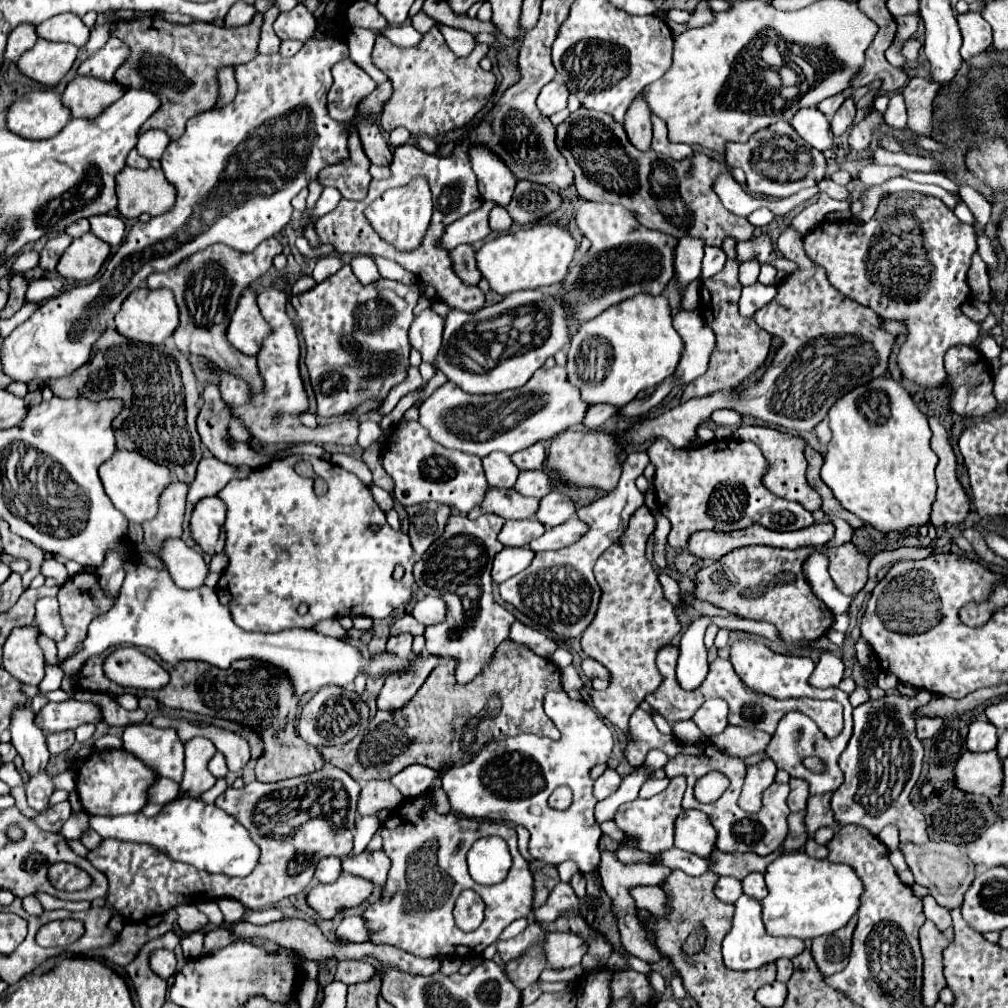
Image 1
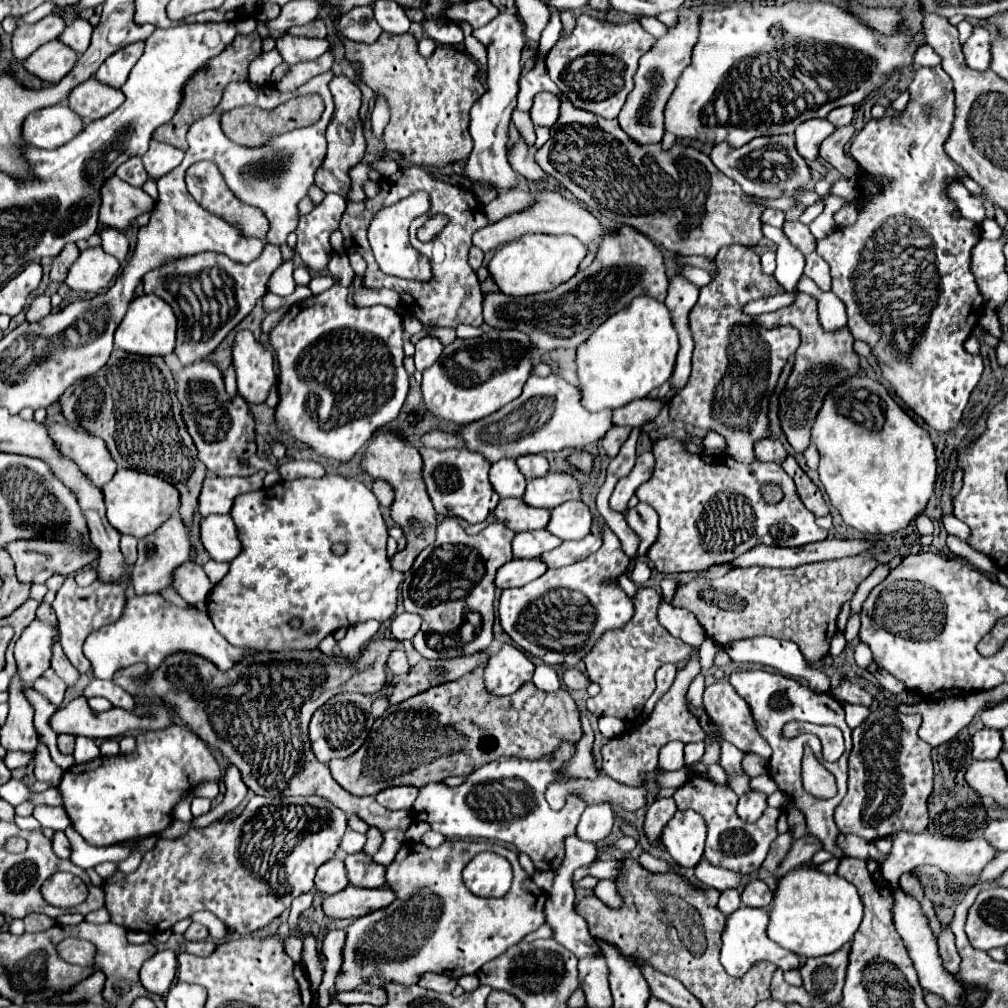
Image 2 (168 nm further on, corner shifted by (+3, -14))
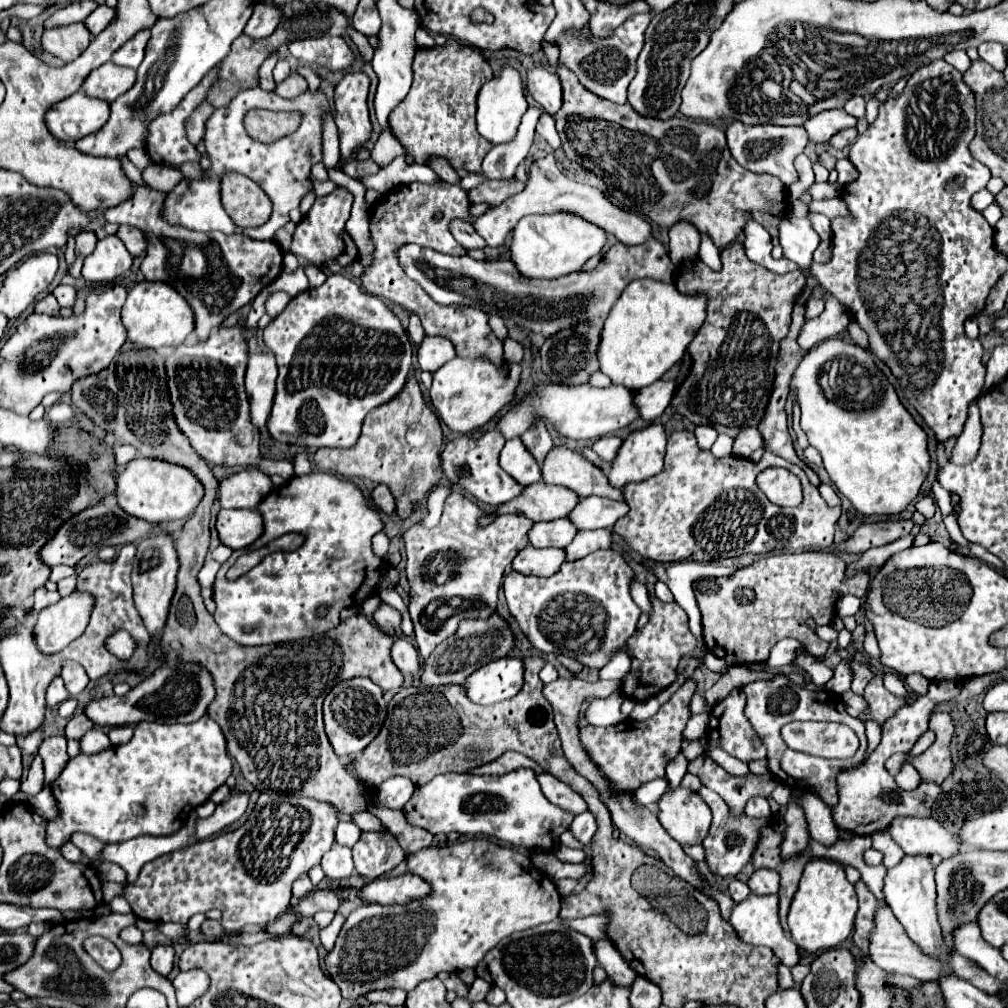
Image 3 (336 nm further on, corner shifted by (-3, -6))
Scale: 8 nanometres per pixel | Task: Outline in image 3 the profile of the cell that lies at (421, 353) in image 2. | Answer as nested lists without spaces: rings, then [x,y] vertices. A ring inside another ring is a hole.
[[[427,335],[421,341],[419,353],[417,353],[421,369],[429,373],[435,373],[441,365],[445,365],[453,357],[455,357],[455,347],[451,347],[449,339],[443,339],[439,335],[433,335],[433,337]]]

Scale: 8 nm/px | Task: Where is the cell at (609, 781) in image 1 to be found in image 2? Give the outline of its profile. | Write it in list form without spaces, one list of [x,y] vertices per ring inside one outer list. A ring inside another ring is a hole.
[[[609,803],[587,807],[581,815],[575,835],[583,841],[597,843],[611,833],[613,821],[615,821],[615,815],[613,815],[613,809],[609,809]]]

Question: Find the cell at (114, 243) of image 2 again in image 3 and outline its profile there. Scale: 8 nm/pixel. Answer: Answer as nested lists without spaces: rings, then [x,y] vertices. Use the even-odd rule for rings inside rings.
[[[121,225],[119,231],[117,231],[117,237],[123,241],[123,245],[127,247],[127,251],[129,251],[133,257],[141,255],[141,253],[145,251],[145,247],[147,247],[143,233],[141,233],[139,229],[135,229],[135,227]]]

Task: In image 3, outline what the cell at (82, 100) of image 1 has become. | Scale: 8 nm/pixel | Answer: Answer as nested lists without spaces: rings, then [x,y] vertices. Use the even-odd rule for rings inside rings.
[[[107,61],[105,65],[97,67],[89,73],[83,83],[83,91],[89,97],[99,97],[107,103],[113,103],[119,95],[127,93],[135,85],[135,71],[127,67],[117,67],[115,63]]]

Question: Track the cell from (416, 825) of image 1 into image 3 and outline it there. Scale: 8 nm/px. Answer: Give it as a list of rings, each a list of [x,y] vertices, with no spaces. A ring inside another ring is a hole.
[[[473,837],[443,847],[424,848],[417,853],[406,852],[405,859],[408,872],[431,883],[431,895],[407,905],[361,905],[347,917],[333,951],[325,957],[331,979],[341,987],[341,993],[347,999],[357,999],[373,989],[399,987],[411,991],[439,971],[457,973],[469,967],[475,969],[483,955],[507,935],[549,923],[559,915],[561,895],[557,893],[555,883],[533,867],[527,853],[513,847],[491,843],[485,837]]]

